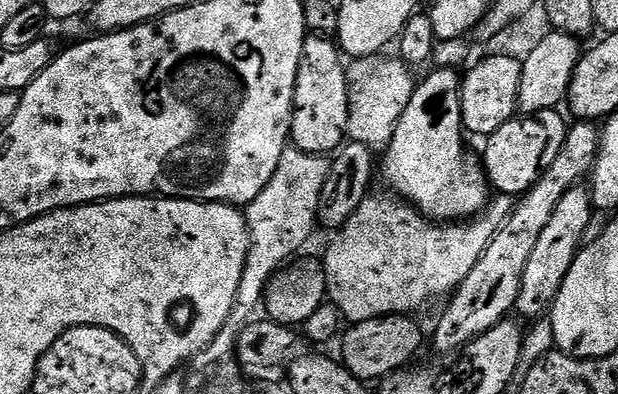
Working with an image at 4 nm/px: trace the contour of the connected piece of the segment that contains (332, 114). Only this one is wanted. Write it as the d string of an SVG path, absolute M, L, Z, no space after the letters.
M309 35L304 42L292 99L291 143L314 156L335 153L345 143L347 120L348 73L342 53L329 37Z

